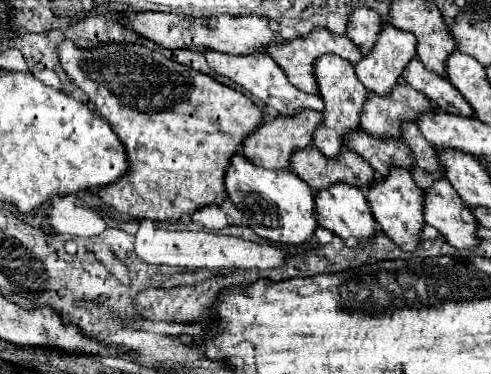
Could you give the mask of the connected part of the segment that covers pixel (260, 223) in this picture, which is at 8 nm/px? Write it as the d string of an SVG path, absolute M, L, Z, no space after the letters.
M237 154L231 158L231 166L225 174L225 186L231 202L243 212L249 226L261 238L281 246L301 246L311 240L317 228L317 220L313 218L315 198L311 188L291 170L265 170Z

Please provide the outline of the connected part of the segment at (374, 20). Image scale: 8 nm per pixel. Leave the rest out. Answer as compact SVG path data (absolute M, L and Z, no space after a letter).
M357 8L349 18L347 38L353 44L357 44L363 54L369 54L373 50L373 44L377 42L381 28L383 28L383 20L375 10Z

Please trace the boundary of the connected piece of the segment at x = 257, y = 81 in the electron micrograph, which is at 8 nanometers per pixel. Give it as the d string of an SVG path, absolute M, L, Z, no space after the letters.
M205 52L205 58L211 66L211 70L219 76L225 76L229 80L233 80L235 84L239 84L243 90L247 90L249 94L253 94L255 98L259 98L261 102L265 102L267 106L271 106L273 110L277 110L281 116L295 116L301 110L315 110L315 112L323 112L325 104L319 96L313 94L305 94L301 90L297 90L285 76L285 72L279 68L279 64L269 56L269 54L249 54L249 56L231 56L231 54L221 54L221 52Z

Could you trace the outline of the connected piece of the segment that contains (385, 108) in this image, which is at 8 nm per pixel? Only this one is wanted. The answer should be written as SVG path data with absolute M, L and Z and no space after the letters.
M397 84L389 96L369 94L361 112L361 128L373 132L373 136L401 138L401 120L413 120L421 114L435 112L435 106L427 96L407 84Z

